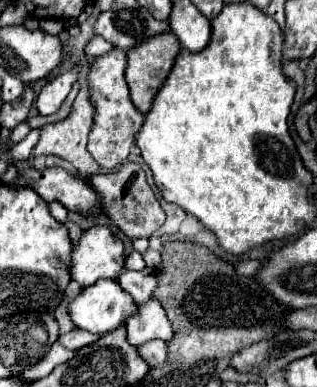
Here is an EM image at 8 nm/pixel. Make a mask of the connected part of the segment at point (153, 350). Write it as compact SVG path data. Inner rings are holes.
M151 340L145 342L141 346L137 346L139 354L153 366L161 366L163 362L167 362L167 346L163 340Z

